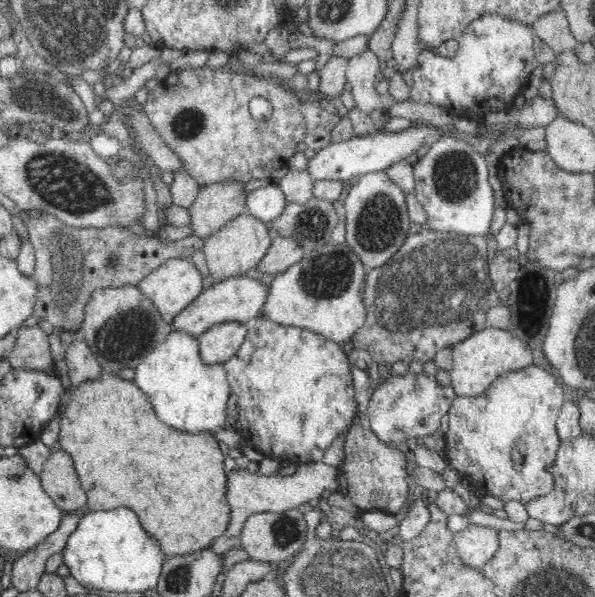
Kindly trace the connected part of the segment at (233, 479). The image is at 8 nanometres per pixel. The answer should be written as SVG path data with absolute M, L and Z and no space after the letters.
M309 461L306 465L300 464L298 470L290 476L277 474L266 476L260 473L250 474L248 470L233 470L230 466L226 474L226 499L230 503L230 520L226 526L228 536L238 536L244 528L244 522L251 514L263 512L284 512L296 509L300 504L320 496L325 488L337 490L338 470L325 463Z

